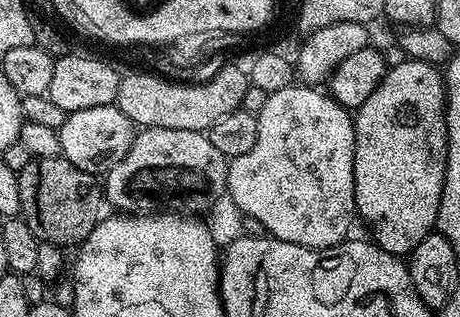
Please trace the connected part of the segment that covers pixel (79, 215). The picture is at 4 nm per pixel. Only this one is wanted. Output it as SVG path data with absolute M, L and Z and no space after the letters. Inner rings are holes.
M64 156L33 158L25 170L17 173L21 218L40 241L53 243L64 250L82 244L99 225L105 212L105 192L96 173L77 170Z

